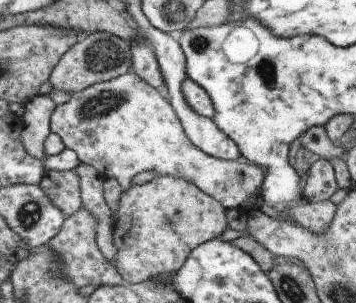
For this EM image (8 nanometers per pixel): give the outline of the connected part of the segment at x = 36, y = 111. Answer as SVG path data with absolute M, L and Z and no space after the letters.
M34 95L24 104L24 113L20 117L23 125L20 131L20 143L28 155L42 160L42 143L50 132L49 118L54 110L54 103L46 95Z

